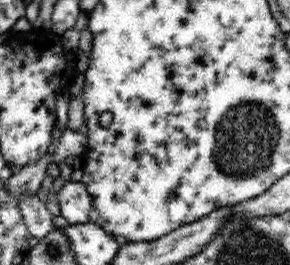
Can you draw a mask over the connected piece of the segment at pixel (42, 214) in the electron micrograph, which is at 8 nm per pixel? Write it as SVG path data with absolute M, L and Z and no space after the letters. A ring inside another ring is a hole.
M36 195L20 199L19 207L30 236L41 241L54 230L52 213L46 209L45 204Z

